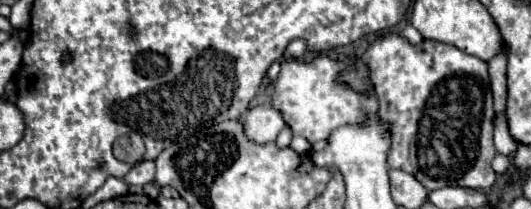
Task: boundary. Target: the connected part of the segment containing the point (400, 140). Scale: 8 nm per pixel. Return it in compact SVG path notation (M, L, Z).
M396 33L378 37L360 59L368 65L380 101L378 119L388 123L388 163L392 163L392 155L402 157L402 169L412 173L428 191L446 185L470 189L494 185L496 173L490 167L496 155L492 145L494 107L486 61L438 41L424 39L420 45L412 45Z

